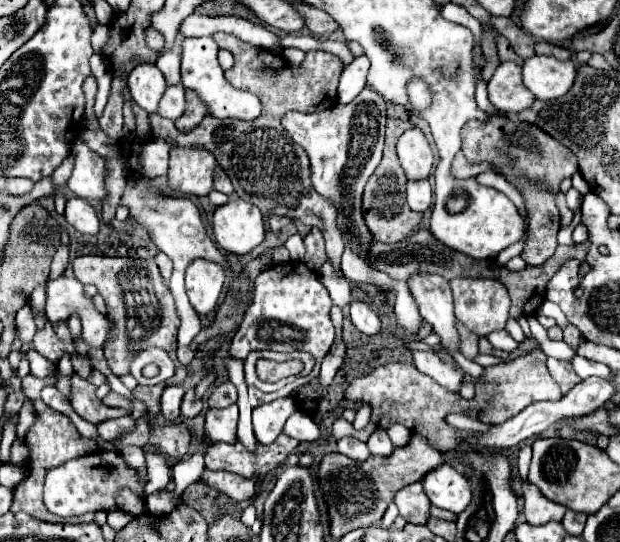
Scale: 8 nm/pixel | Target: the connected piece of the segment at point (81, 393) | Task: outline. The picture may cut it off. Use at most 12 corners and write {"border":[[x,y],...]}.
{"border":[[72,377],[72,407],[92,425],[130,415],[104,407],[96,387]]}

